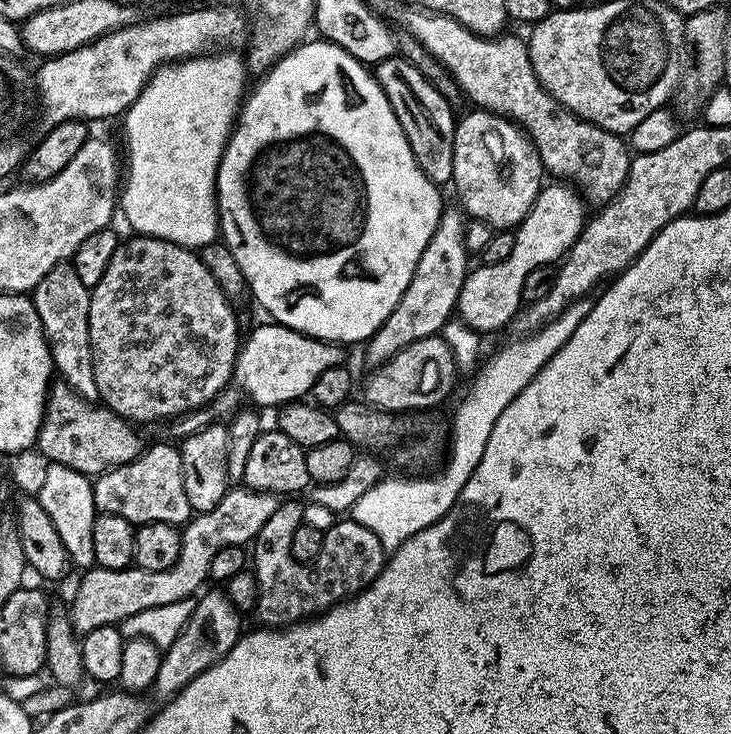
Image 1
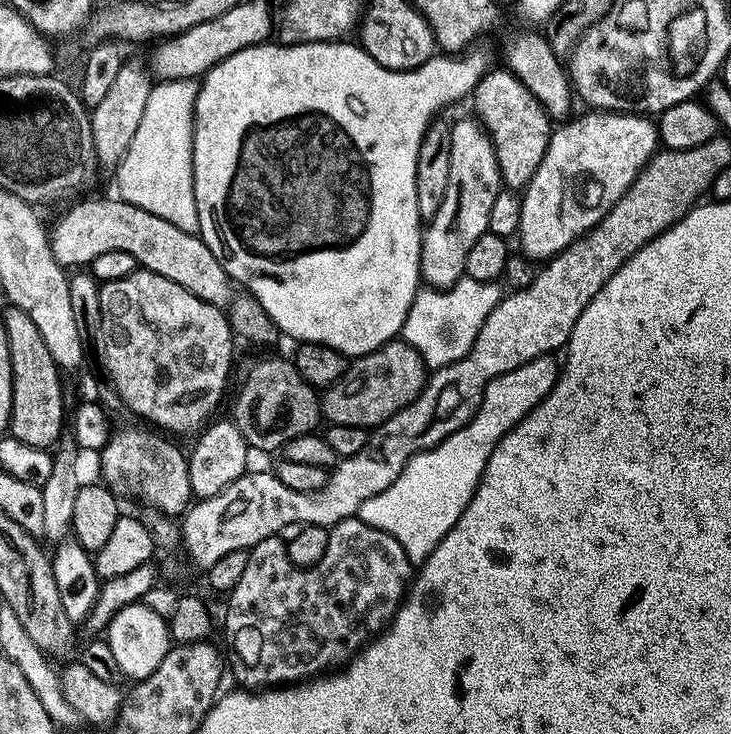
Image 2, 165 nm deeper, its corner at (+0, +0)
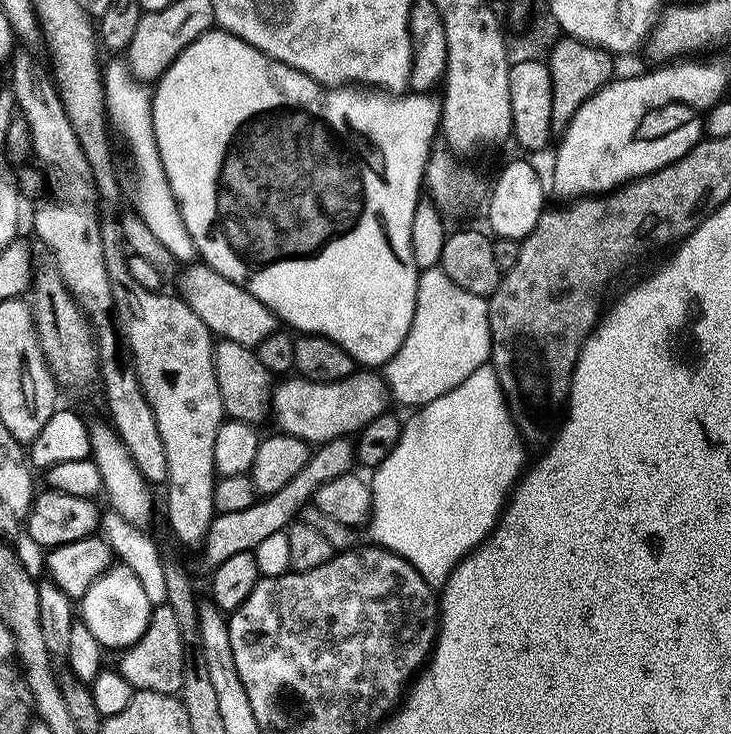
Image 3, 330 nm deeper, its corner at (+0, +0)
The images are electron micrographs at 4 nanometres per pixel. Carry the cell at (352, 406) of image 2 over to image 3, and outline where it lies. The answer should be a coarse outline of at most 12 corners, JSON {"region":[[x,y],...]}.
{"region":[[376,370],[281,380],[279,431],[309,446],[351,437],[390,408]]}

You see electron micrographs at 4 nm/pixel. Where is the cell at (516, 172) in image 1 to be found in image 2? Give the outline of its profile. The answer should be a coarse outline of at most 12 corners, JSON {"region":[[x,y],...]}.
{"region":[[504,66],[470,94],[501,181],[523,190],[554,124]]}

